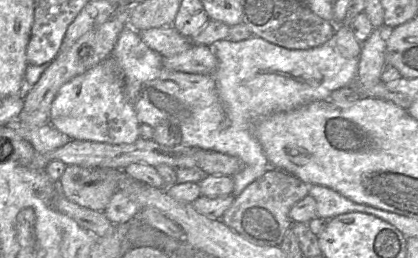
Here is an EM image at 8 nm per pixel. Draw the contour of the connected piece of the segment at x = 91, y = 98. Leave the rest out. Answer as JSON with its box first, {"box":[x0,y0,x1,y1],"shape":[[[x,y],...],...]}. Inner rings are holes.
{"box":[49,56,140,145],"shape":[[[110,56],[62,85],[51,104],[49,122],[71,140],[121,145],[139,139],[140,123],[124,96],[119,70]]]}

